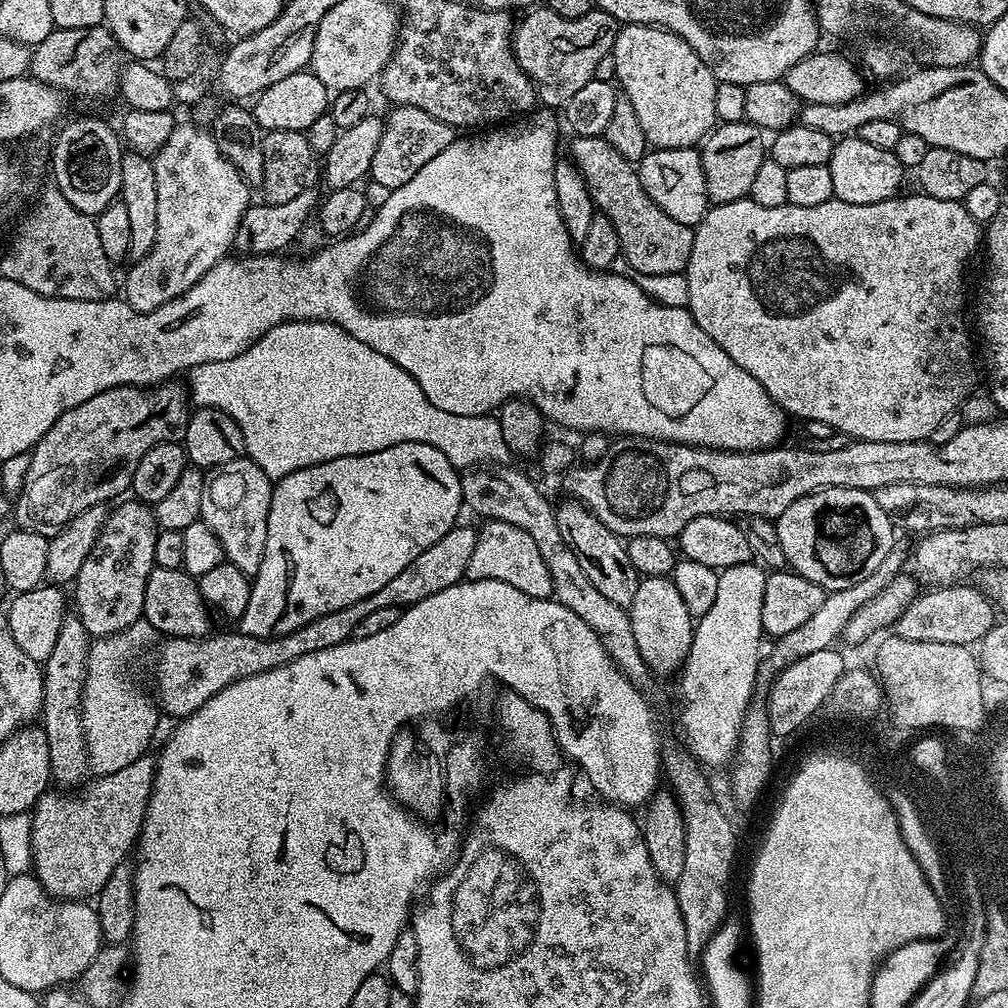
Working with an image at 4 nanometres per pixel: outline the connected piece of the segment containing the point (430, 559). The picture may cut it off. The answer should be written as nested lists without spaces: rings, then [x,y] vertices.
[[[465,522],[457,523],[434,546],[426,546],[422,554],[406,570],[402,570],[395,578],[390,578],[382,590],[374,590],[361,600],[352,600],[350,606],[342,606],[342,610],[333,610],[331,614],[322,614],[322,618],[314,618],[314,622],[306,622],[306,626],[298,626],[290,634],[282,634],[274,638],[254,638],[239,630],[233,630],[227,636],[220,632],[194,638],[173,636],[163,641],[160,653],[156,656],[156,692],[155,699],[165,713],[175,718],[183,718],[194,714],[214,694],[221,692],[228,684],[238,682],[242,678],[250,678],[266,670],[274,670],[278,666],[286,666],[294,662],[294,658],[302,658],[302,654],[314,654],[314,650],[326,650],[330,646],[338,646],[342,642],[353,639],[358,625],[374,610],[382,610],[385,606],[394,606],[401,610],[426,598],[430,594],[438,594],[438,590],[446,590],[450,586],[461,583],[467,577],[470,558],[474,554],[477,529]]]

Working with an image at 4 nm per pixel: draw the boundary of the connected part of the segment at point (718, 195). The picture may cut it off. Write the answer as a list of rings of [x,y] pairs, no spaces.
[[[747,122],[720,124],[704,137],[700,157],[706,174],[708,198],[712,204],[725,204],[745,199],[750,185],[758,175],[758,166],[762,166],[766,158],[765,133]]]

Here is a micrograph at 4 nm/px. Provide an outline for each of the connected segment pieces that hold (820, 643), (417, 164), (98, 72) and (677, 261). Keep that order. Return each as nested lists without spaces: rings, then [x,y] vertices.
[[[894,550],[890,554],[886,554],[886,562],[882,562],[882,566],[878,566],[878,570],[874,574],[870,574],[870,578],[858,582],[858,586],[850,586],[841,592],[830,592],[825,595],[822,606],[818,606],[818,611],[802,626],[798,626],[798,630],[790,630],[790,634],[775,637],[772,649],[766,652],[766,668],[769,673],[775,674],[780,672],[786,666],[790,666],[790,662],[794,662],[798,658],[806,658],[806,654],[815,654],[818,650],[826,650],[833,647],[837,640],[843,635],[845,626],[850,622],[850,618],[861,608],[866,606],[866,602],[870,602],[870,598],[874,598],[886,585],[892,581],[893,576],[901,571],[900,568],[906,564],[906,556],[900,553],[900,550]]]
[[[396,106],[391,110],[389,116],[383,117],[382,142],[378,142],[378,151],[374,154],[370,179],[394,189],[406,186],[406,182],[410,182],[410,178],[430,162],[430,158],[442,154],[442,150],[457,139],[458,132],[446,122],[434,118],[434,114],[426,114],[426,110],[414,106]]]
[[[107,27],[53,28],[46,42],[32,48],[31,75],[72,96],[104,96],[115,89],[122,67],[122,49]]]
[[[573,135],[571,139],[570,159],[583,171],[584,181],[599,215],[610,218],[610,222],[614,222],[614,230],[618,230],[620,251],[630,266],[636,272],[646,275],[683,273],[690,262],[690,250],[694,246],[693,229],[682,222],[674,222],[674,218],[670,218],[670,214],[666,214],[666,210],[662,210],[662,206],[658,206],[658,202],[654,202],[654,198],[646,194],[646,190],[642,190],[637,165],[633,161],[622,158],[622,154],[618,154],[618,150],[614,150],[614,146],[610,146],[610,142],[606,142],[603,136]]]

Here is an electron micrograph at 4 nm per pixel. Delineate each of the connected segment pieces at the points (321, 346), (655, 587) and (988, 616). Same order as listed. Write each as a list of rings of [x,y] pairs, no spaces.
[[[287,320],[284,324],[274,326],[258,342],[254,342],[242,354],[234,358],[226,358],[222,362],[202,362],[198,366],[188,369],[186,373],[186,391],[190,397],[191,403],[196,408],[220,408],[242,430],[244,439],[244,451],[246,456],[252,459],[265,471],[271,481],[281,480],[286,474],[290,474],[299,468],[314,466],[318,462],[330,462],[334,458],[346,458],[347,456],[361,456],[370,454],[378,450],[386,450],[390,446],[398,446],[402,442],[422,442],[426,446],[434,446],[434,450],[440,450],[442,454],[453,464],[457,470],[467,470],[486,464],[506,464],[513,459],[512,452],[506,446],[506,438],[502,438],[502,426],[495,415],[487,416],[467,416],[466,414],[449,414],[447,410],[442,410],[422,394],[422,386],[402,370],[386,354],[378,350],[370,350],[366,342],[358,342],[354,334],[342,330],[337,324],[331,324],[329,320]]]
[[[643,577],[638,586],[637,593],[634,594],[634,602],[627,610],[630,626],[634,626],[634,638],[638,642],[638,654],[642,654],[649,672],[657,677],[668,676],[671,672],[672,675],[679,673],[684,666],[684,660],[694,646],[694,618],[690,614],[690,610],[686,610],[686,602],[682,600],[682,594],[678,592],[678,586],[672,581],[672,577]]]
[[[957,582],[921,591],[894,625],[895,635],[910,638],[910,642],[950,642],[951,644],[979,645],[996,623],[995,605],[979,587],[971,588],[968,582]]]

